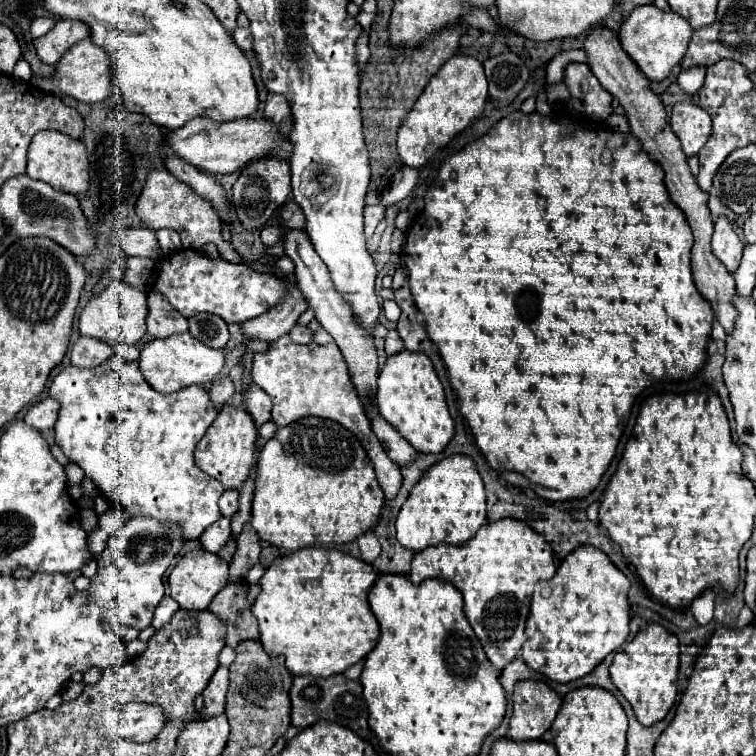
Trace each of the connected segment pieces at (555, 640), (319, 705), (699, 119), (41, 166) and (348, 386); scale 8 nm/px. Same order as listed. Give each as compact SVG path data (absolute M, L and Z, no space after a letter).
M584 545L574 549L558 567L556 575L548 581L540 581L534 587L532 595L532 607L526 621L526 643L522 647L522 659L526 665L558 683L570 683L576 681L590 671L594 671L596 665L604 661L604 657L612 651L616 651L630 633L630 605L628 605L628 589L630 581L626 575L610 563L610 559L596 547Z
M310 675L294 677L292 689L290 689L290 701L292 701L292 725L296 729L306 729L314 725L320 719L334 721L342 727L352 729L358 737L368 739L370 727L368 727L368 707L362 695L360 681L352 681L346 675L330 675L326 679L316 679Z
M694 101L676 103L672 107L670 125L682 143L682 151L688 157L698 155L698 151L706 145L710 131L712 131L710 115L700 105L696 105Z
M42 131L38 133L28 149L28 169L26 173L32 179L40 179L44 183L50 183L54 189L64 193L84 193L88 189L88 159L86 159L86 147L80 139L74 139L66 133L58 131Z
M290 335L282 337L282 341L274 341L274 345L266 353L256 353L254 355L254 365L252 365L252 379L258 383L262 391L266 391L272 397L272 421L278 427L290 425L302 417L314 415L322 419L332 419L340 423L342 427L350 429L366 449L370 461L374 463L376 469L376 479L386 495L386 499L394 499L400 485L402 485L402 473L400 467L390 461L386 451L382 449L378 437L374 437L370 429L370 421L364 413L364 407L358 399L356 387L346 371L346 361L338 349L336 343L306 343L298 345L290 339Z

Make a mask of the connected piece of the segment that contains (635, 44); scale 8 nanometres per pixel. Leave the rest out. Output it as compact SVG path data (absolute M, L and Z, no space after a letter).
M642 5L636 7L632 15L622 23L618 39L622 49L650 81L662 81L670 75L672 67L684 57L690 43L690 33L692 27L688 25L688 21L682 21L680 15L672 11L660 11L654 5Z

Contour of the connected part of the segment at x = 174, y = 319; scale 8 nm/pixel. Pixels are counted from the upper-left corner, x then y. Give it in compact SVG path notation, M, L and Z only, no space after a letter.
M148 293L148 333L152 337L170 337L188 331L188 319L182 317L160 293Z

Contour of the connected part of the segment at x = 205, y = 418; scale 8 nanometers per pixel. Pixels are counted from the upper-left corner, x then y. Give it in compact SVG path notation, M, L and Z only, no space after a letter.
M112 355L106 365L94 369L70 365L60 371L50 385L50 397L62 405L54 425L56 443L70 463L80 465L84 475L92 479L110 501L120 501L128 515L152 515L162 523L178 523L186 539L198 539L208 525L222 517L218 499L224 487L194 463L194 449L218 415L218 407L212 405L206 389L190 385L176 393L162 395L146 383L138 363L124 363L118 355Z

